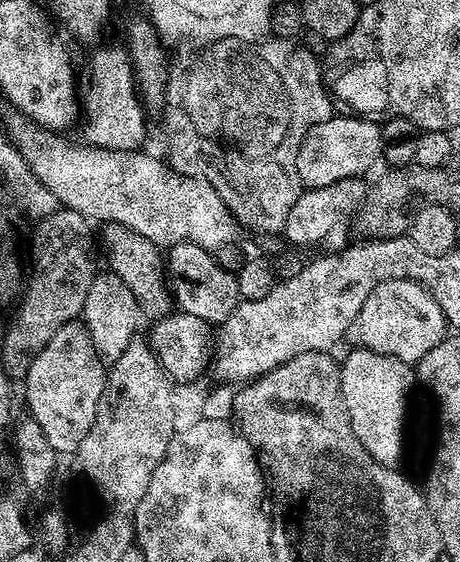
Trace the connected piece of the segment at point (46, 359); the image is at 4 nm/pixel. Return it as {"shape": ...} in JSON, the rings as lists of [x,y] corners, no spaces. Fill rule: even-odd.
{"shape":[[[71,323],[60,327],[52,339],[32,359],[28,367],[24,384],[26,384],[26,405],[30,408],[28,413],[29,420],[35,421],[40,425],[40,430],[44,433],[44,438],[55,449],[58,455],[71,455],[83,442],[92,427],[93,420],[96,419],[97,404],[100,402],[100,395],[106,386],[107,370],[102,369],[103,362],[100,360],[94,347],[87,336],[85,328],[81,324]]]}

